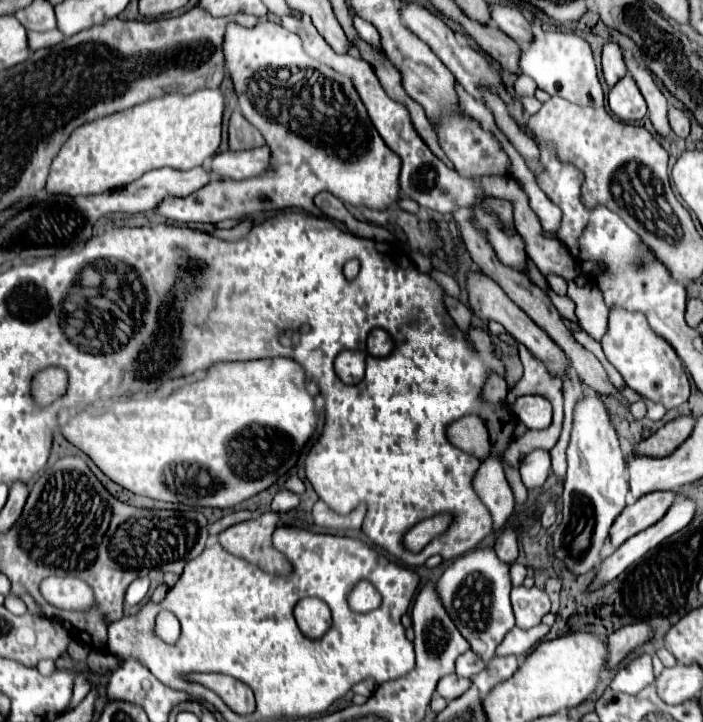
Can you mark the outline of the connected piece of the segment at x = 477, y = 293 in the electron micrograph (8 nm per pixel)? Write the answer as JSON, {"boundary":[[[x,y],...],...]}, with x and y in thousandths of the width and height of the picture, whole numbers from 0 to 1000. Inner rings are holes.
{"boundary":[[[666,378],[663,384],[663,403],[666,403],[666,420],[669,420],[669,428],[671,434],[686,442],[686,445],[708,445],[714,447],[731,470],[737,470],[740,475],[745,475],[768,500],[777,503],[777,508],[782,514],[802,514],[808,511],[808,500],[799,489],[799,483],[777,464],[777,458],[771,458],[714,400],[711,395],[706,395],[697,384],[691,384],[688,378]]]}

